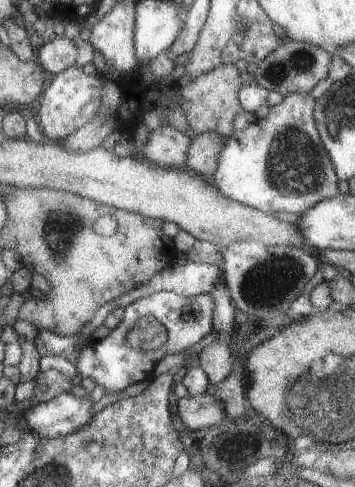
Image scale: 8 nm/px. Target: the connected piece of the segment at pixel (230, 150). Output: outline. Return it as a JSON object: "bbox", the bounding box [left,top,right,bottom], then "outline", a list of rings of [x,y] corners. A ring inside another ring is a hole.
{"bbox":[207,92,338,213],"outline":[[[294,92],[282,96],[280,103],[269,107],[264,118],[248,124],[242,130],[234,130],[226,138],[224,147],[216,158],[216,169],[207,179],[222,195],[248,207],[270,213],[303,213],[318,201],[338,194],[338,177],[329,157],[320,143],[316,123],[312,115],[315,99],[309,93]]]}

